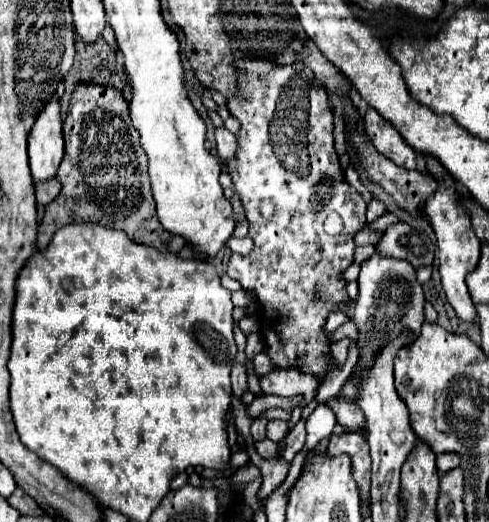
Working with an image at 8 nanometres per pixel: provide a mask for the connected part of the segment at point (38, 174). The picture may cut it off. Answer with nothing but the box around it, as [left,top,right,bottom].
[28,99,64,181]

